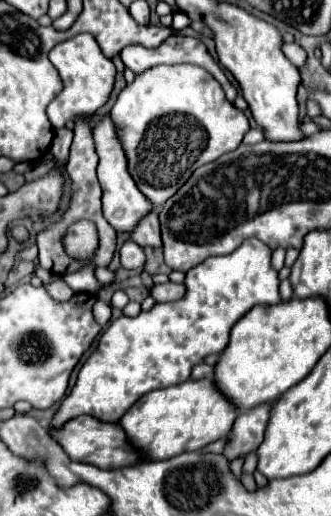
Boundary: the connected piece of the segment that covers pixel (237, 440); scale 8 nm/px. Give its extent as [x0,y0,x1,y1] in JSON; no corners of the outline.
[225,405,271,459]

